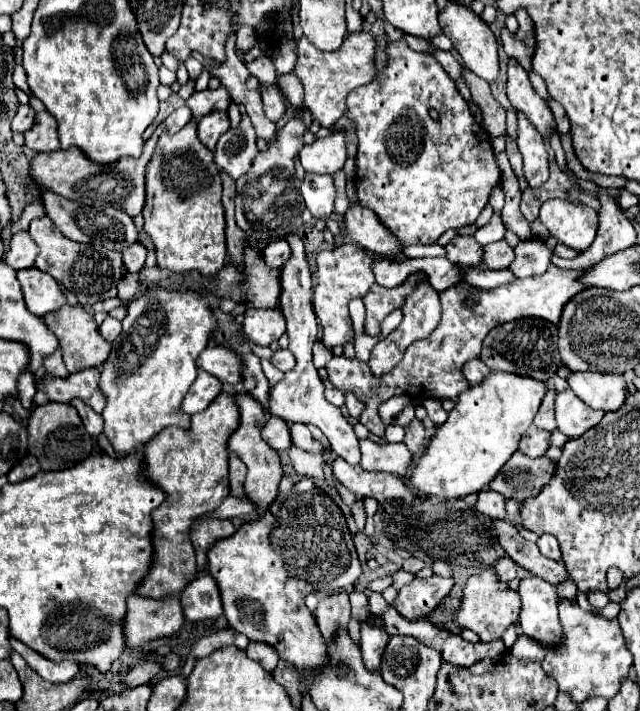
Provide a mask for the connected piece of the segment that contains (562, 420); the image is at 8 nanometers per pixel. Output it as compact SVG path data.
M561 391L555 399L555 415L557 415L557 429L563 431L567 437L577 439L591 427L595 427L605 411L591 409L589 405L581 403L581 399L571 391Z

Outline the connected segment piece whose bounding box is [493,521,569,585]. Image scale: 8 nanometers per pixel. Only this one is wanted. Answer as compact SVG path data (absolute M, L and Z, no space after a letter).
M493 521L493 523L495 523L495 533L497 533L501 547L507 551L507 555L515 563L519 563L521 567L529 569L533 575L553 585L559 585L569 579L565 571L565 563L553 563L553 559L545 559L539 553L537 545L531 541L525 541L511 523L507 521Z

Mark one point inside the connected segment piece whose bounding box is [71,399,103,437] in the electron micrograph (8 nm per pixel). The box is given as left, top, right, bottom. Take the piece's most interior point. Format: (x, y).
(93, 423)

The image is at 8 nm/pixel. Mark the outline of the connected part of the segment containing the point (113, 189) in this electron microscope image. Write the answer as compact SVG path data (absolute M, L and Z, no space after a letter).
M179 107L175 109L165 121L161 121L153 133L153 137L145 143L141 157L137 159L119 159L117 163L111 163L109 167L101 167L99 163L89 163L89 159L85 159L85 155L81 155L81 149L71 147L67 151L59 149L59 151L49 151L49 153L37 153L31 161L29 167L29 175L35 183L35 187L39 189L41 185L49 187L51 191L73 199L73 201L81 201L81 203L93 203L97 207L107 207L113 205L119 211L125 211L129 217L135 217L143 211L145 205L145 167L149 163L149 159L153 157L155 145L157 145L157 137L161 135L161 131L169 131L169 133L177 133L179 129L183 129L189 121L193 119L189 107Z

